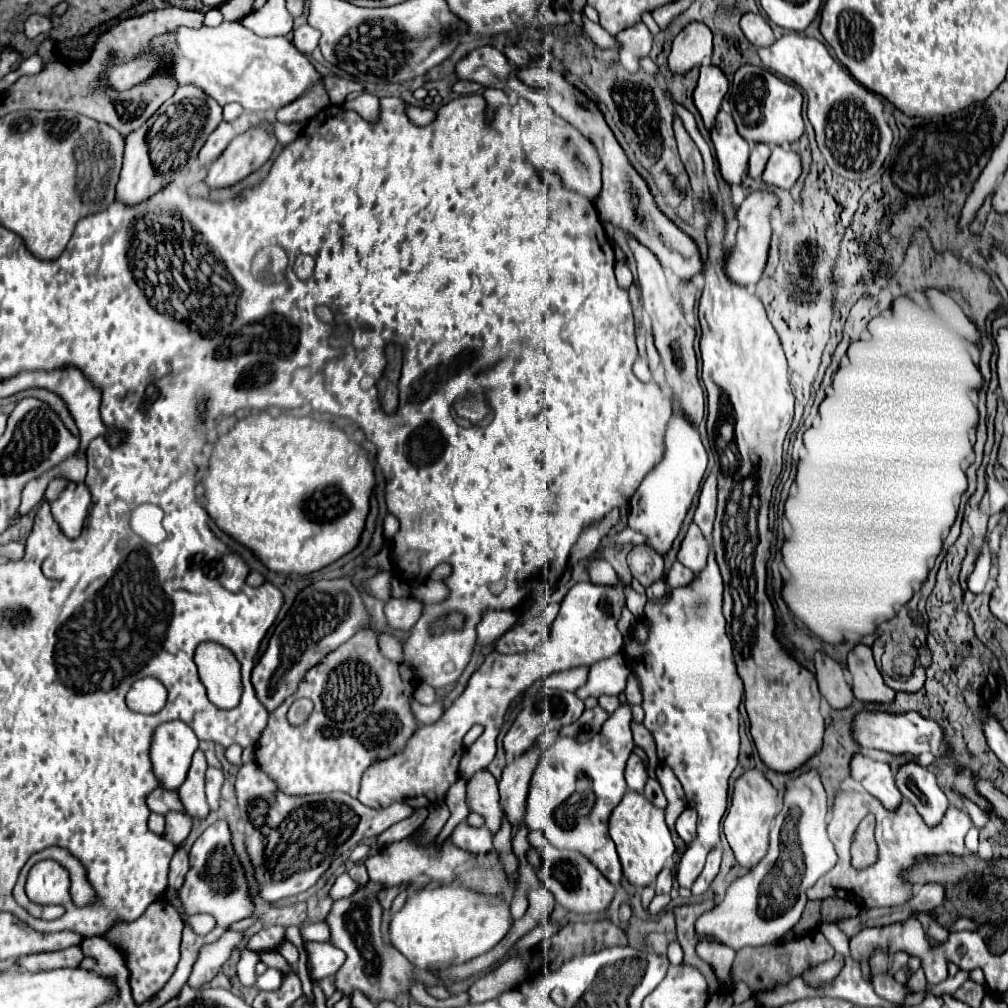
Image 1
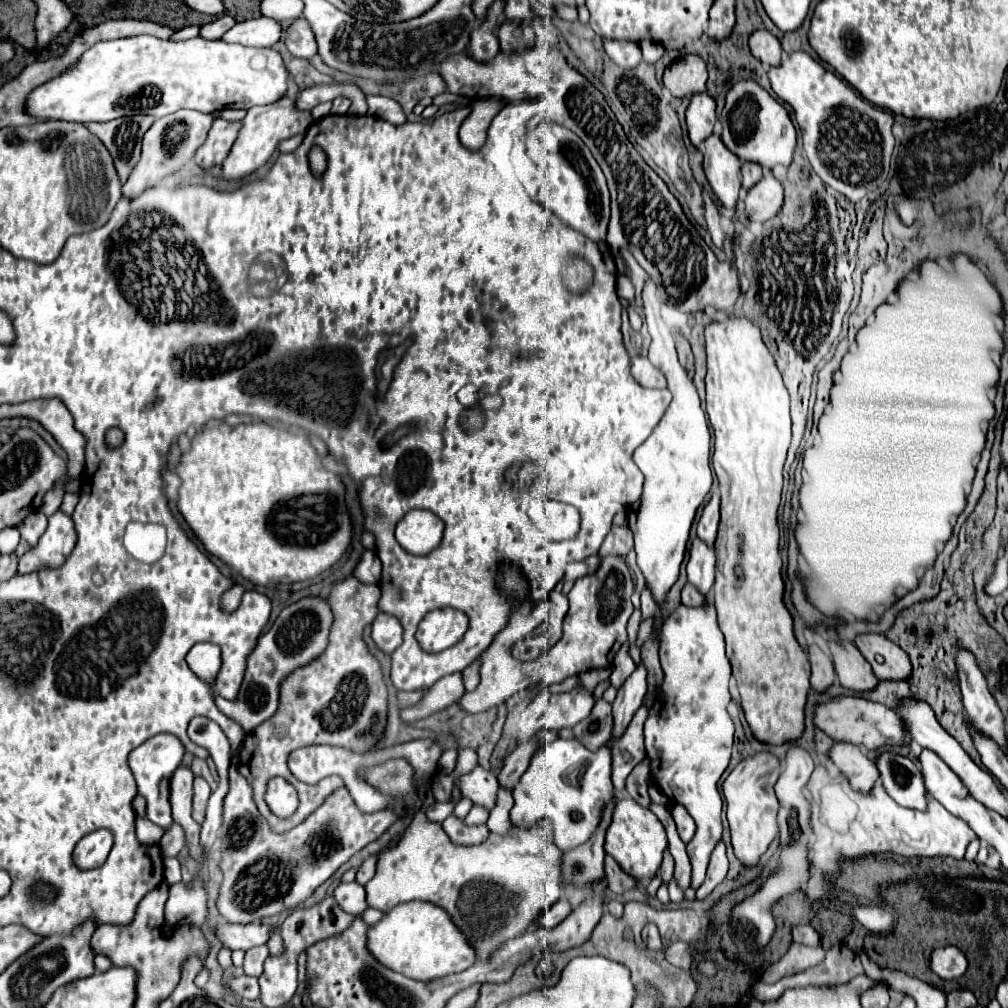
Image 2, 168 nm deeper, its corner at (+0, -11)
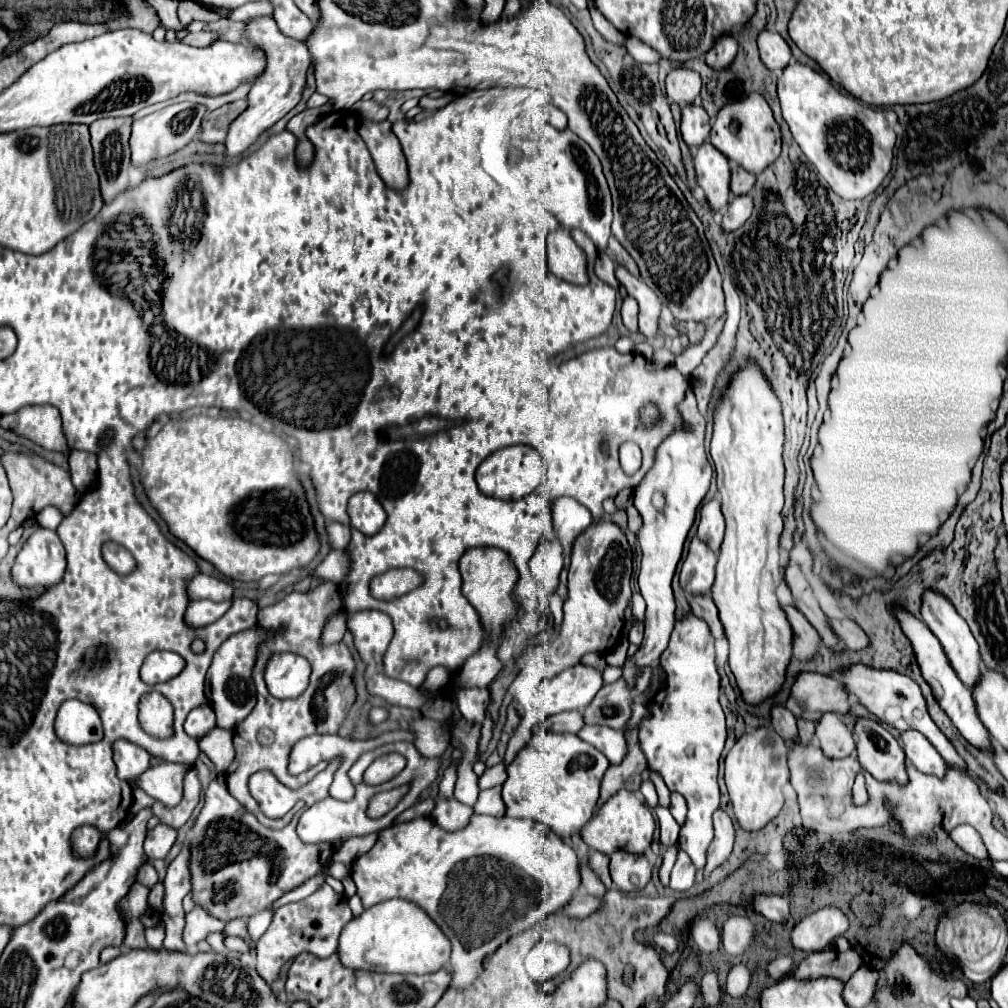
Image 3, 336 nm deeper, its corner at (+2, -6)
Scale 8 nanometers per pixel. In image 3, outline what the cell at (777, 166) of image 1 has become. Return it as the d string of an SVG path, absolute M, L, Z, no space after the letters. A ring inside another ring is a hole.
M748 194L744 196L732 196L728 202L728 210L722 218L722 230L732 232L738 230L752 214L752 198Z

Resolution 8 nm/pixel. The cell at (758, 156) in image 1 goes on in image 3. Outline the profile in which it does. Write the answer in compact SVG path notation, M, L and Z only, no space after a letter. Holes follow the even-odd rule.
M732 166L732 180L730 180L730 192L734 196L740 196L740 194L748 194L752 190L756 182L756 176L754 174L748 174L746 170L740 170L740 166Z

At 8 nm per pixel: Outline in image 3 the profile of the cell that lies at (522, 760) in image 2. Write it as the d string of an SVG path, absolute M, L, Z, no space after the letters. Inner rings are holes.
M582 712L554 714L554 716L548 716L544 722L546 722L546 726L550 730L556 730L556 732L572 732L572 734L576 734L584 726Z

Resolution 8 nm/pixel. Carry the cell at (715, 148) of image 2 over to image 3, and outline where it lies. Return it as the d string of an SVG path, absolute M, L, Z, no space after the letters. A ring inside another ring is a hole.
M702 144L694 156L696 180L704 190L706 200L712 210L722 212L728 206L728 182L730 182L730 164L712 144Z

